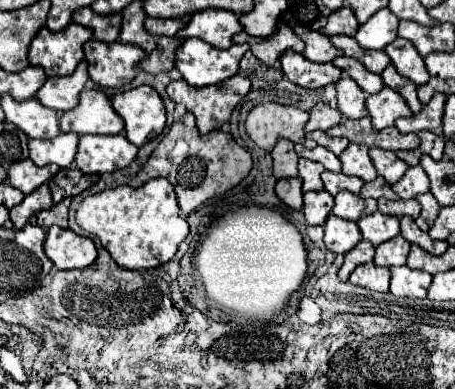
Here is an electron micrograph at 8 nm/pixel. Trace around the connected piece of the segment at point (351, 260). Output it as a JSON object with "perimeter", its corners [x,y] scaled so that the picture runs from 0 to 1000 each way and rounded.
{"perimeter":[[[796,617],[782,638],[774,638],[774,643],[756,658],[756,679],[752,679],[747,699],[743,699],[747,720],[760,725],[765,710],[774,704],[774,694],[778,694],[782,684],[804,679],[804,674],[818,674],[818,663],[822,663],[822,632],[818,632],[813,622],[804,622],[804,617]]]}

